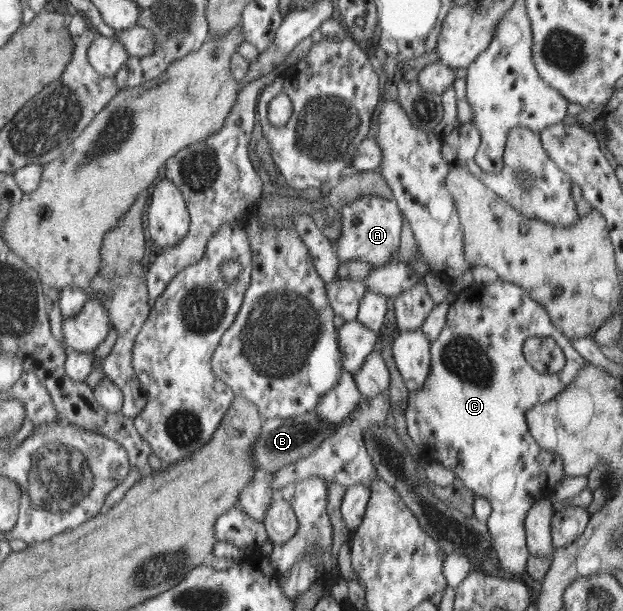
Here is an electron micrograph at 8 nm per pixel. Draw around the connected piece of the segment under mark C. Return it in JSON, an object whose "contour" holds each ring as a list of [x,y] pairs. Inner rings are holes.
{"contour":[[[498,279],[494,281],[494,283],[490,283],[490,285],[473,283],[470,288],[462,290],[456,295],[454,302],[452,302],[448,308],[444,329],[442,329],[442,332],[437,336],[435,344],[432,345],[431,376],[428,377],[427,384],[424,385],[423,389],[409,391],[408,393],[408,408],[406,409],[406,415],[404,415],[406,418],[408,435],[411,437],[414,445],[418,447],[423,459],[428,462],[434,461],[441,463],[447,469],[450,469],[450,471],[455,474],[455,478],[468,488],[470,492],[475,495],[480,495],[480,497],[487,498],[487,500],[491,502],[491,514],[487,520],[488,529],[491,529],[492,534],[492,554],[496,554],[499,560],[498,564],[496,564],[498,565],[497,568],[501,569],[501,572],[505,572],[504,575],[510,579],[515,579],[518,575],[526,579],[526,563],[531,554],[527,545],[526,519],[528,512],[530,512],[532,507],[538,504],[539,501],[548,500],[552,493],[556,492],[558,483],[566,476],[563,458],[550,450],[545,450],[539,445],[539,442],[532,437],[530,426],[527,424],[527,413],[537,404],[544,404],[548,401],[555,400],[560,392],[568,388],[579,377],[585,365],[586,361],[584,361],[584,357],[572,347],[572,343],[570,343],[570,339],[568,339],[567,335],[562,334],[559,329],[556,329],[550,314],[544,309],[543,305],[540,305],[523,286]],[[531,336],[548,336],[554,338],[565,354],[567,362],[565,367],[556,373],[546,375],[533,369],[532,365],[528,364],[528,361],[526,361],[523,355],[524,343],[527,341],[527,338]]]}

